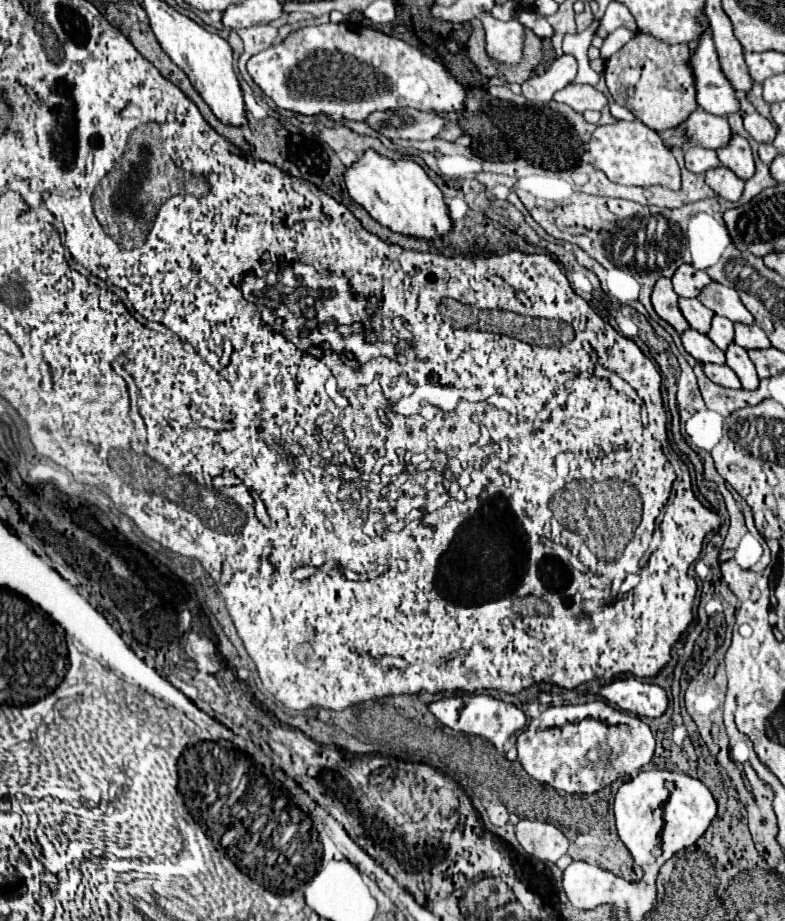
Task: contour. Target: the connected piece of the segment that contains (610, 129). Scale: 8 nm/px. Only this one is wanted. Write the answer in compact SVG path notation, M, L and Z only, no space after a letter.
M616 121L614 125L598 127L588 143L588 153L594 157L594 167L604 171L614 183L640 187L662 185L672 191L680 189L680 167L674 155L662 145L658 133L646 127L642 121Z

